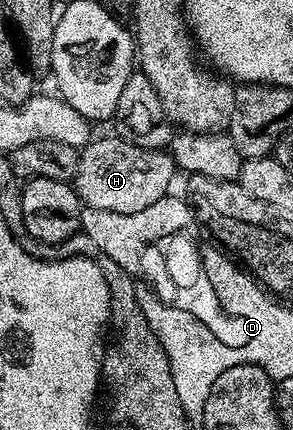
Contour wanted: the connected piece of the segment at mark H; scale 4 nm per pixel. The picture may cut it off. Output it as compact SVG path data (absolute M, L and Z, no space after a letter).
M96 136L80 150L74 185L76 195L87 209L129 214L142 212L142 208L150 208L154 200L166 197L175 174L178 174L178 167L171 153L138 148L115 136Z

